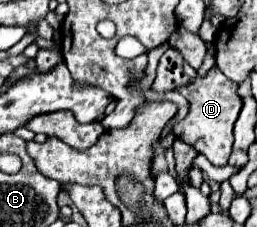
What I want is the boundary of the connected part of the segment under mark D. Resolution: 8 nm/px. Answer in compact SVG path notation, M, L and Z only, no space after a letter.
M215 66L205 76L195 76L187 86L177 86L177 90L189 100L191 110L183 122L177 124L175 136L189 146L193 146L199 154L203 154L211 164L225 166L233 146L233 124L241 110L241 98L237 94L239 84L225 78Z

